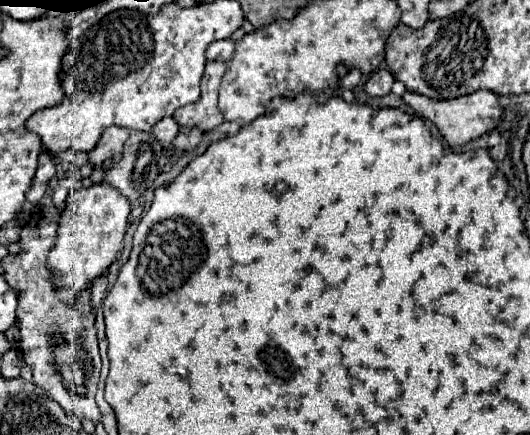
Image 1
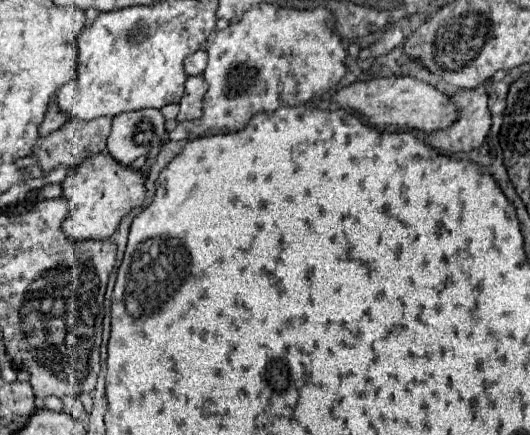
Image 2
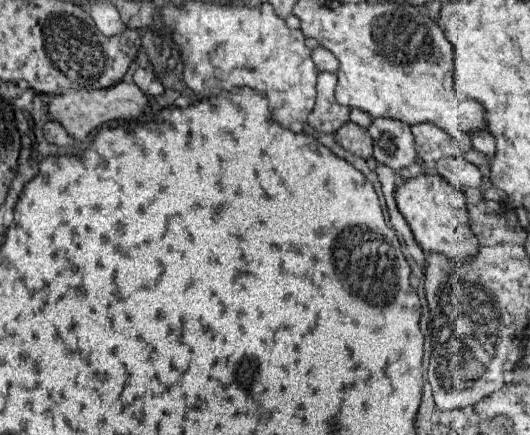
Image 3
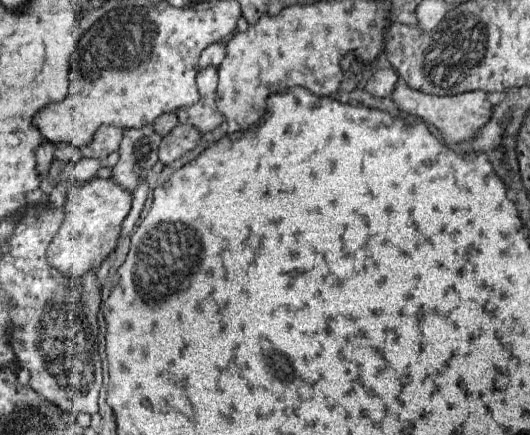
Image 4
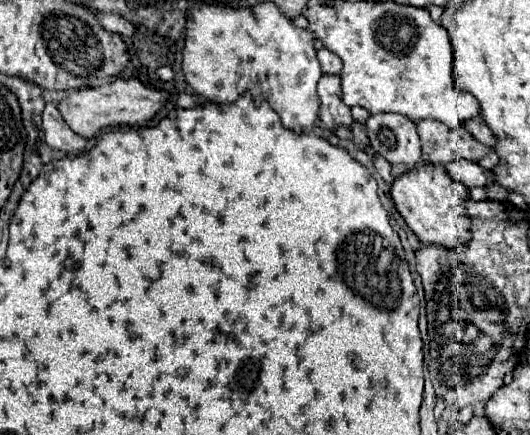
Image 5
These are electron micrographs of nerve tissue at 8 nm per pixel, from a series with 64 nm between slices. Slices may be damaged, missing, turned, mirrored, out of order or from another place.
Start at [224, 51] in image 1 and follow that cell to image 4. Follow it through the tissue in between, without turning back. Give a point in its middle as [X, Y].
[213, 55]

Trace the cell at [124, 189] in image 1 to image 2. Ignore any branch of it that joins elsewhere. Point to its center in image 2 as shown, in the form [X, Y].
[132, 135]

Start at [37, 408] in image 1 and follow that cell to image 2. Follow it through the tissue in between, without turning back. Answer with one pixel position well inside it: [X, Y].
[16, 399]

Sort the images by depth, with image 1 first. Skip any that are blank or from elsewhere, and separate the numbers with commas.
1, 4, 3, 5, 2

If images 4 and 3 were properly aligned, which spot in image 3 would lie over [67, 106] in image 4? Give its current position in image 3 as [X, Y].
[462, 106]

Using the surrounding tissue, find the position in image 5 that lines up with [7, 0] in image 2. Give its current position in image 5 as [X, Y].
[522, 0]

